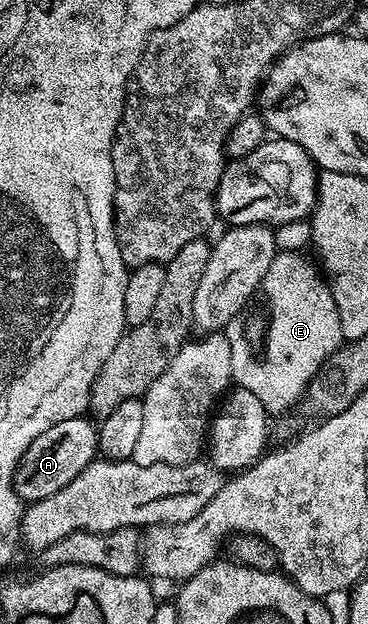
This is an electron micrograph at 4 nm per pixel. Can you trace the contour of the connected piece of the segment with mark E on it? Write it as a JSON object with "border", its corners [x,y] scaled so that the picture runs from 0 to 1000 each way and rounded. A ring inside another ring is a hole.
{"border":[[[755,401],[731,421],[709,455],[731,476],[731,543],[715,575],[682,571],[682,556],[660,537],[652,516],[633,516],[609,529],[633,566],[628,606],[677,623],[709,643],[728,667],[747,668],[799,644],[821,641],[845,606],[864,598],[891,569],[927,556],[935,542],[916,489],[891,462],[886,446],[864,426],[802,402]]]}

